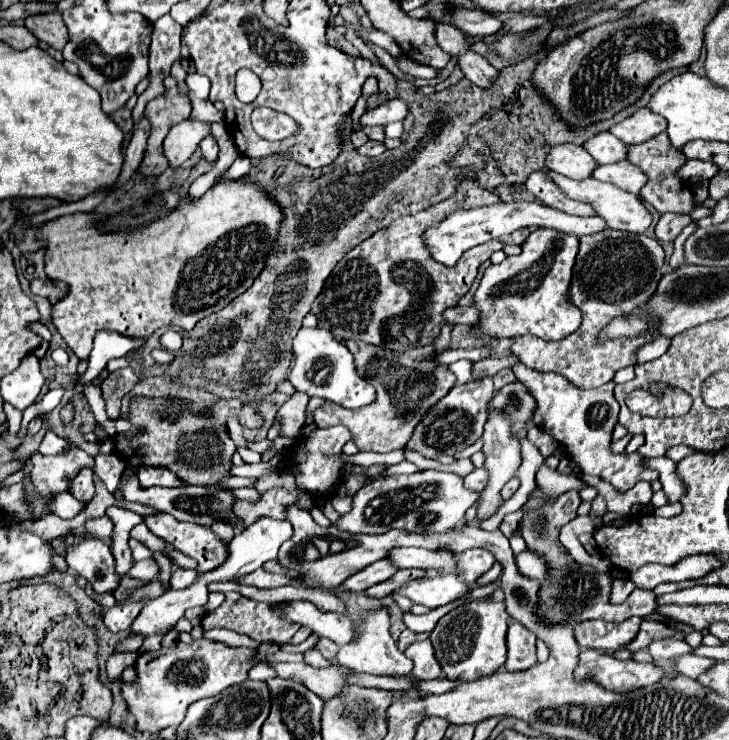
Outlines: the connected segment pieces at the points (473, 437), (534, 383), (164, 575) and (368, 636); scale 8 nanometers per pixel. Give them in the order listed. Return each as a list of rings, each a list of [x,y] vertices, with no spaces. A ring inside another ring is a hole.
[[[483,378],[477,382],[469,382],[469,384],[457,384],[449,392],[449,396],[439,400],[425,414],[425,420],[421,420],[421,424],[413,432],[413,438],[409,442],[411,448],[423,454],[425,458],[433,458],[437,454],[455,454],[455,452],[465,450],[469,444],[481,438],[483,426],[487,422],[487,404],[491,402],[493,394],[495,394],[495,388],[493,388],[491,378]],[[451,446],[457,446],[457,450]]]
[[[521,362],[513,366],[513,374],[519,382],[523,382],[533,398],[537,400],[537,424],[549,432],[561,446],[561,450],[583,470],[583,474],[599,476],[605,482],[613,484],[619,492],[631,490],[639,480],[655,480],[655,470],[641,464],[639,454],[613,454],[611,452],[611,436],[619,416],[619,402],[613,396],[613,382],[607,382],[601,388],[583,390],[575,384],[569,384],[565,376],[557,374],[541,374],[525,368]]]
[[[155,552],[153,558],[157,560],[157,564],[159,564],[159,568],[161,568],[161,576],[159,576],[159,580],[161,580],[163,584],[167,584],[169,578],[171,578],[171,572],[173,572],[173,564],[171,564],[171,560],[169,560],[163,552]]]
[[[385,608],[367,612],[363,624],[357,630],[357,640],[353,644],[345,644],[339,648],[337,662],[345,664],[355,672],[375,674],[375,676],[407,676],[413,670],[413,662],[405,658],[405,654],[397,648],[395,640],[389,634],[389,614]]]

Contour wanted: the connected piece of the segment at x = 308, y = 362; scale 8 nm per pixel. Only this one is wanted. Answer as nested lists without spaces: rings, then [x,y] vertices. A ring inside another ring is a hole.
[[[301,328],[293,338],[293,362],[287,372],[287,380],[295,390],[307,396],[319,396],[337,402],[345,408],[361,408],[375,400],[375,388],[361,376],[357,376],[353,354],[333,338],[327,328]]]

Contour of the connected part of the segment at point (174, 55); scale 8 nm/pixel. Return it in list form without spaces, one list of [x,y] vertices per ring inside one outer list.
[[[167,14],[161,16],[161,20],[153,22],[153,34],[151,34],[151,48],[149,48],[149,70],[151,70],[151,84],[149,88],[139,94],[137,106],[133,110],[133,118],[137,112],[143,112],[147,102],[161,92],[161,80],[169,74],[171,64],[181,56],[181,26]]]

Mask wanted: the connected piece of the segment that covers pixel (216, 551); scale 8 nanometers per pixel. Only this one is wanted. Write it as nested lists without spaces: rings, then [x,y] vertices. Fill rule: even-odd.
[[[163,512],[145,516],[145,524],[155,536],[171,544],[175,550],[195,558],[201,572],[219,568],[227,560],[229,546],[219,536],[215,536],[209,526],[179,522]]]

